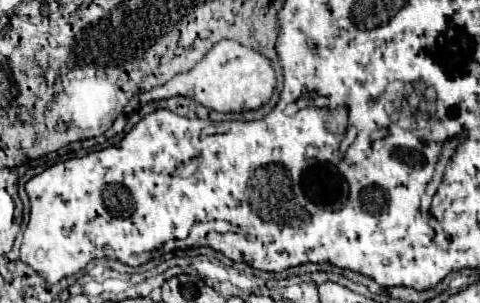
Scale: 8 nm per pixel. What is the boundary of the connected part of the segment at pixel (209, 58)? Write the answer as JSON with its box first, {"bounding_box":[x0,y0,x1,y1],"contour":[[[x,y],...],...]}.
{"bounding_box":[142,40,276,114],"contour":[[[222,40],[192,70],[184,74],[176,74],[164,86],[144,92],[142,102],[166,100],[172,96],[186,96],[186,98],[196,100],[198,104],[204,104],[210,110],[226,114],[226,112],[242,112],[242,110],[260,108],[262,104],[270,100],[274,86],[276,86],[276,76],[266,56],[234,40]]]}

